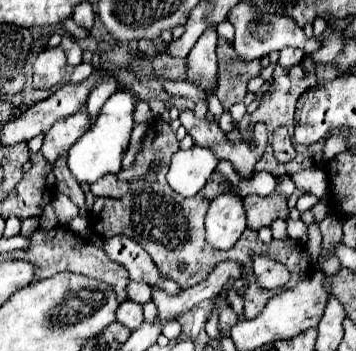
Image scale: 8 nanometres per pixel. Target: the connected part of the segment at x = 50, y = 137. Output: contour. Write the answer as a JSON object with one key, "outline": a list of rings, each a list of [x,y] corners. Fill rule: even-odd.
{"outline":[[[85,104],[77,114],[55,122],[55,126],[45,134],[45,144],[41,148],[41,154],[47,158],[47,162],[53,166],[63,156],[63,152],[67,152],[67,148],[71,148],[73,142],[89,128],[89,124],[91,120]]]}

